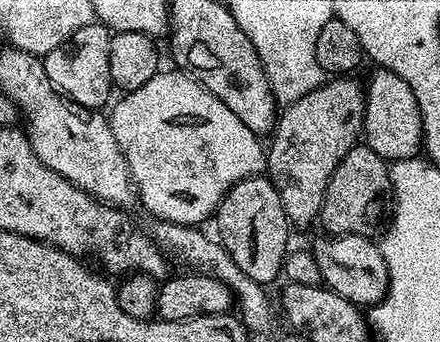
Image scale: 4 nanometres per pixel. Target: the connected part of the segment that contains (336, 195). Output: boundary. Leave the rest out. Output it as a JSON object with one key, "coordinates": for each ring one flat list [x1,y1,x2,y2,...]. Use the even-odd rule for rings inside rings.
{"coordinates":[[365,143,353,145,348,155,340,159,324,191,320,225,327,230,323,230,330,235,359,232,358,224,362,221,362,213,368,212,377,203,378,196,382,192,387,192,389,183,387,162,383,161,380,155,376,155,376,151,369,149]]}

